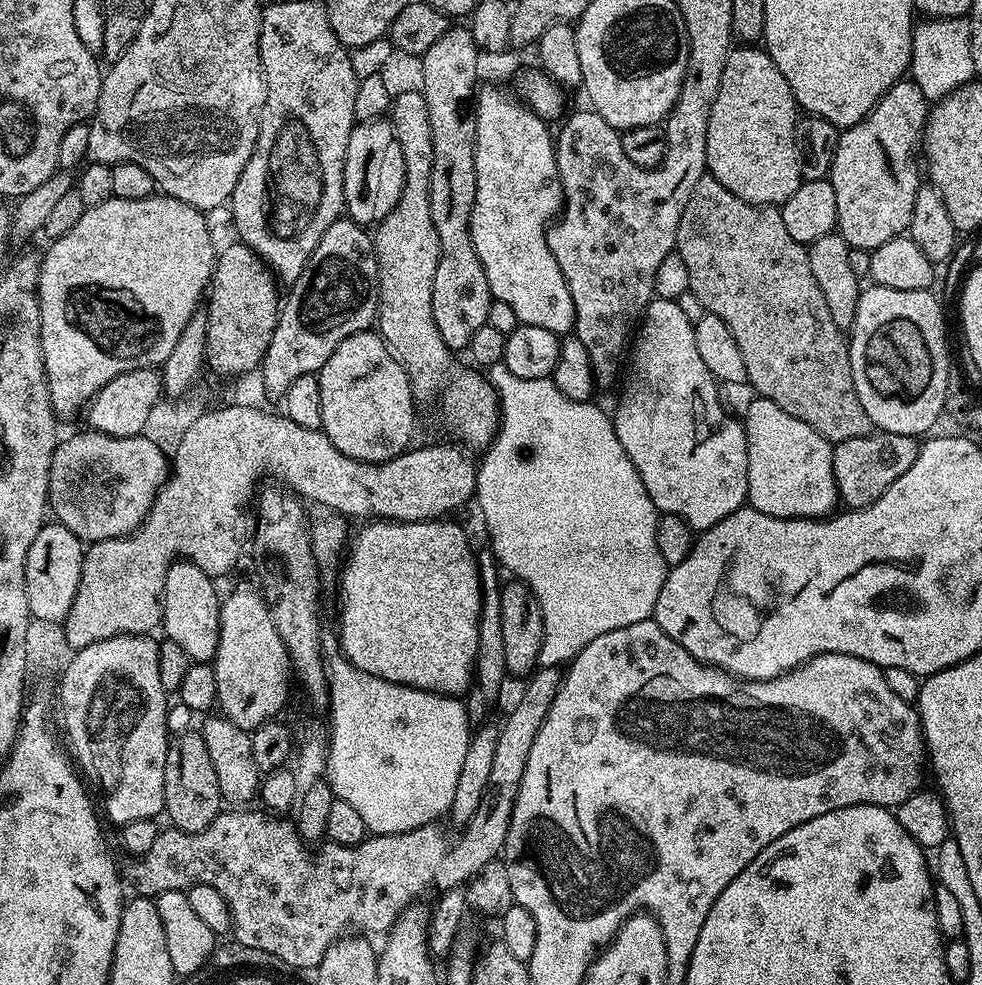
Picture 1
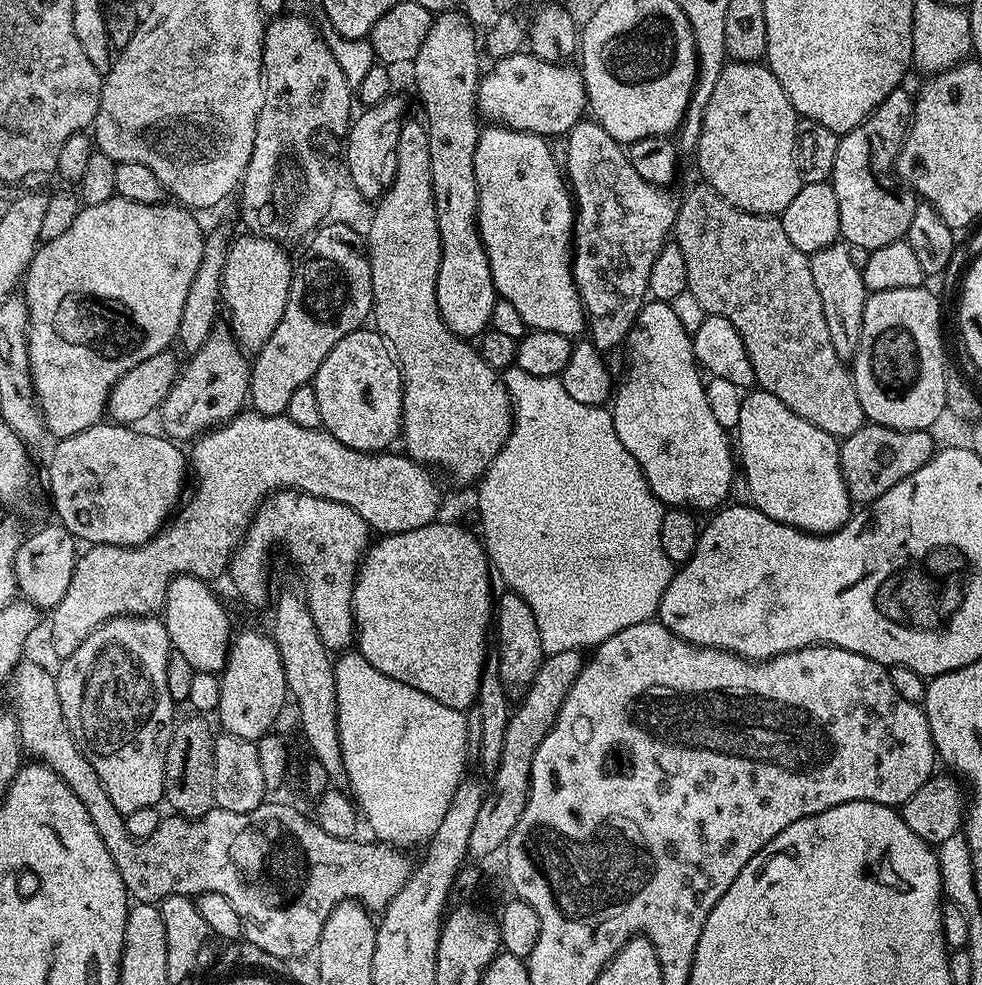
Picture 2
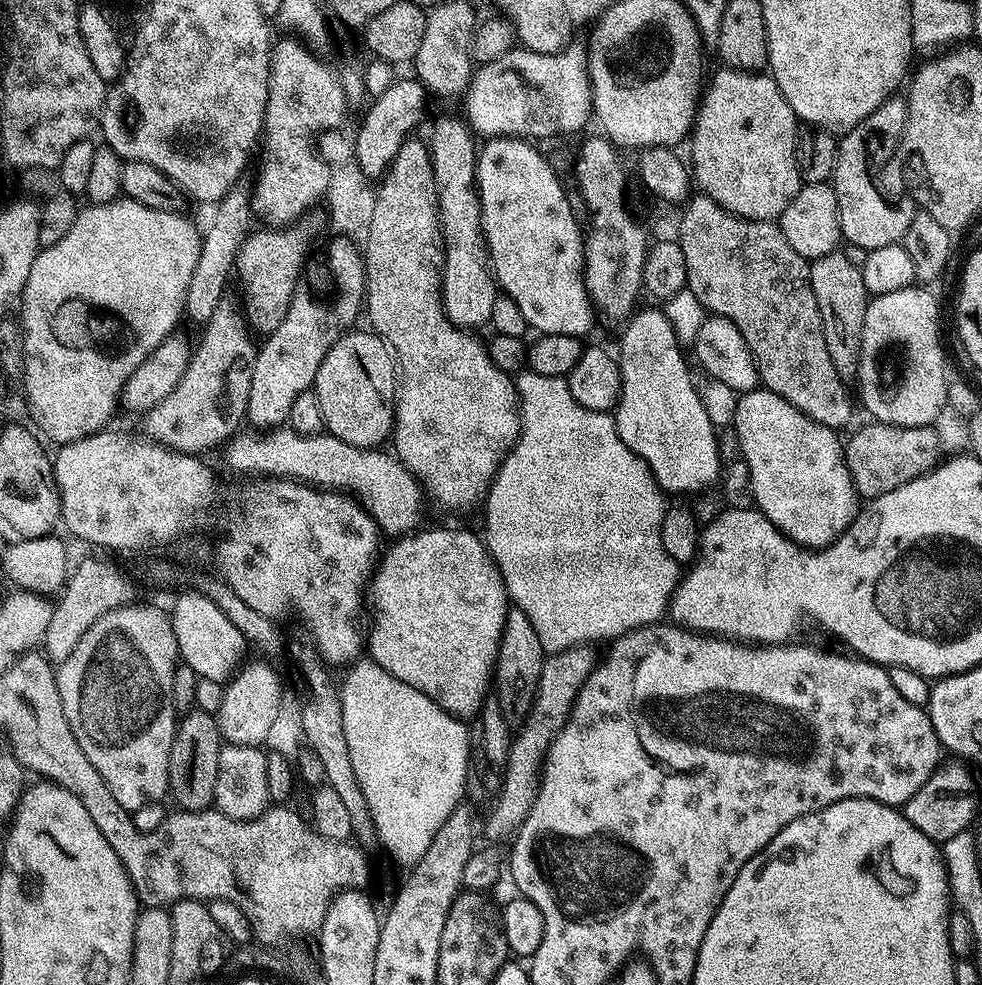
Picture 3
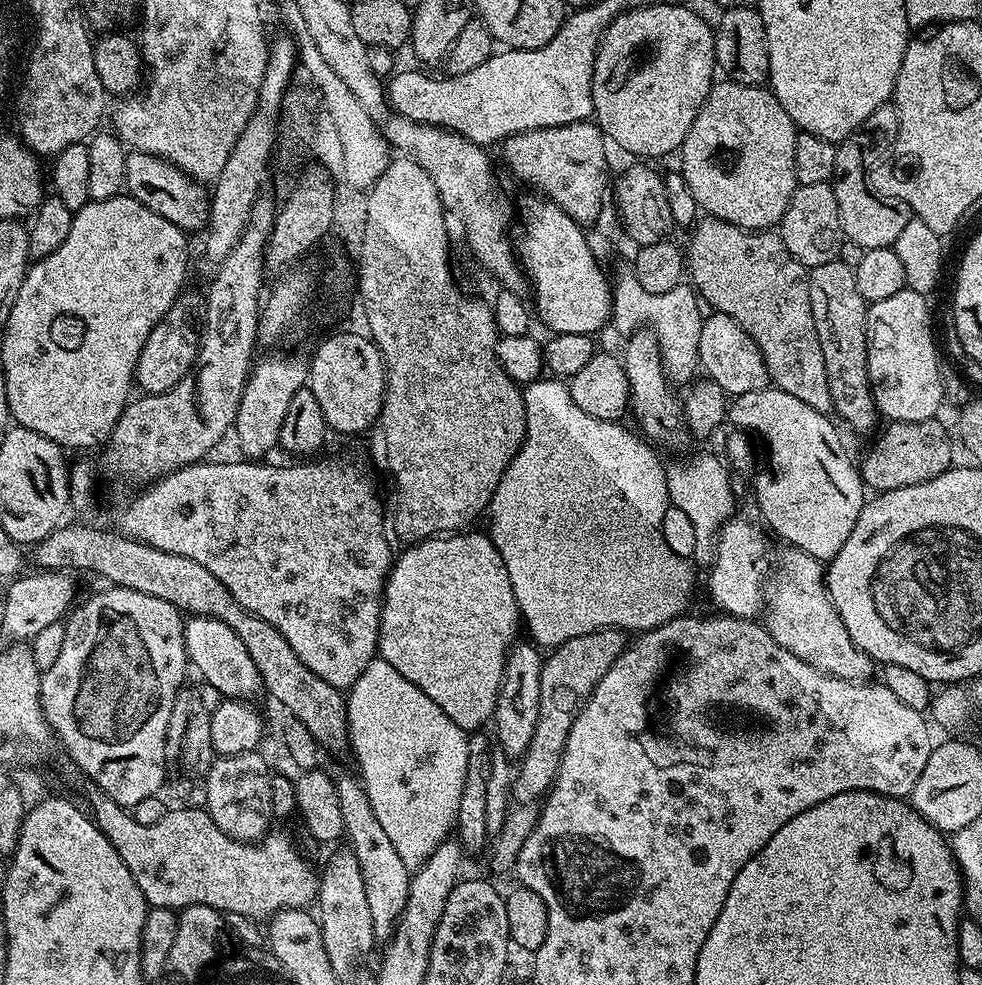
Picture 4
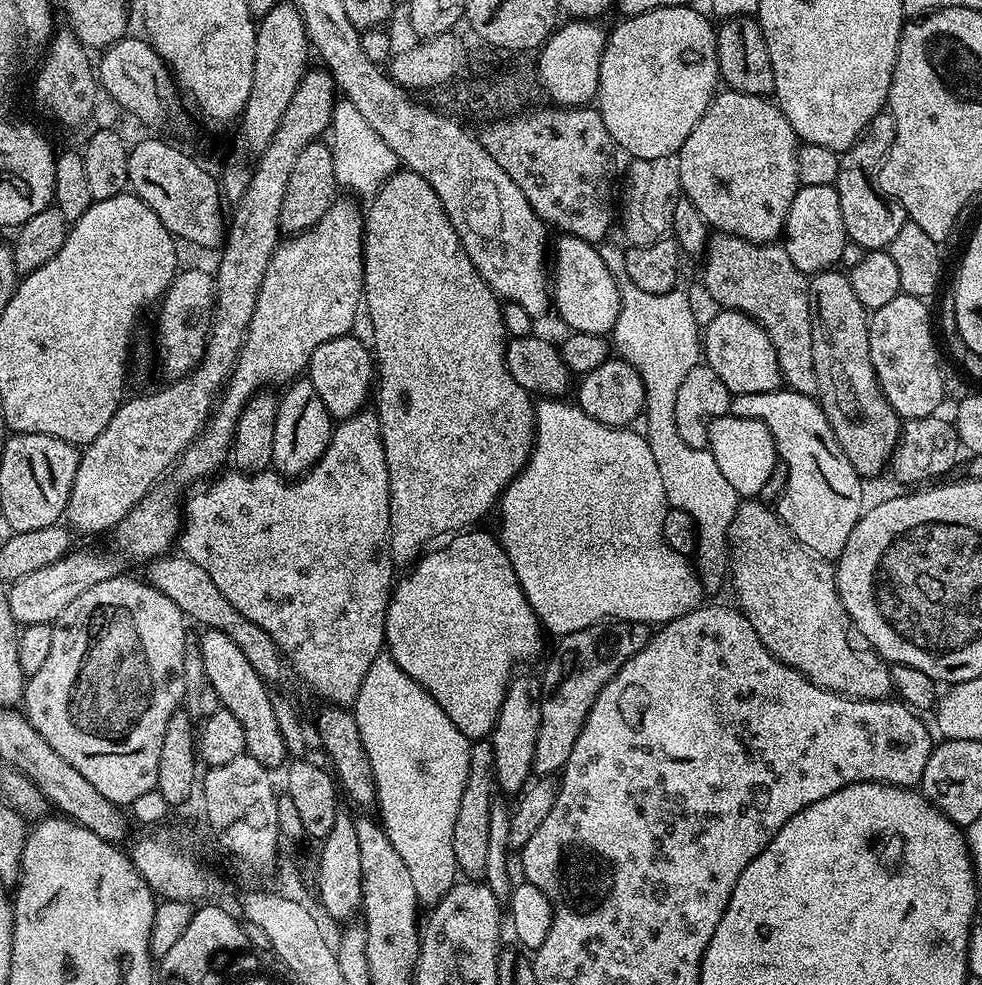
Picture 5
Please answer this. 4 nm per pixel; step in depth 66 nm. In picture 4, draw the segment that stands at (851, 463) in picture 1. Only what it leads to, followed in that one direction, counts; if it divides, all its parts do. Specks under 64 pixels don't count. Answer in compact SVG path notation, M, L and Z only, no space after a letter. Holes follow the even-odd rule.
M933 418L922 422L894 420L885 423L884 433L873 442L872 448L865 450L864 457L858 460L860 479L873 493L879 494L902 490L906 486L918 486L947 472L954 464L952 440L938 421Z

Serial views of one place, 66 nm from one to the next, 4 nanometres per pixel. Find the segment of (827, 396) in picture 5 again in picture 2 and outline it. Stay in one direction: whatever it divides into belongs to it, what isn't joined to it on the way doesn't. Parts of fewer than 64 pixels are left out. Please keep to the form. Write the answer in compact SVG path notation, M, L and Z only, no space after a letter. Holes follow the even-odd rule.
M837 242L822 250L811 253L814 286L818 289L818 298L822 298L822 314L826 314L826 330L830 330L830 343L834 345L834 354L845 362L851 361L858 350L862 334L862 310L870 295L864 284L864 273L854 266L849 257L849 245Z

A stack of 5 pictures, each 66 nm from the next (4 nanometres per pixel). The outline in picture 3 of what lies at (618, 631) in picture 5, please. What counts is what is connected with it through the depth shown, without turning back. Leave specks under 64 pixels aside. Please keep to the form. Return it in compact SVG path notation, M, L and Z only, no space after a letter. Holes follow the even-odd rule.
M591 643L575 644L561 652L553 652L545 659L542 666L540 681L536 687L536 697L532 703L532 711L523 717L520 733L512 736L512 749L508 755L508 767L504 769L504 783L495 797L496 805L492 808L492 824L496 828L505 828L509 834L515 833L520 823L530 814L530 806L534 806L534 798L538 798L540 789L540 773L544 766L544 758L548 754L548 748L556 741L558 735L564 728L568 715L572 713L572 707L576 704L576 695L582 690L586 678L596 668L598 663L598 652Z

